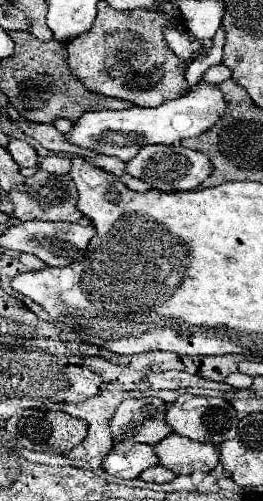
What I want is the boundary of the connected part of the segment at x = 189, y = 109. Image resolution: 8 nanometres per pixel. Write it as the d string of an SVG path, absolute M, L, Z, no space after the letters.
M198 82L198 86L170 102L164 102L158 108L126 108L126 110L98 110L98 112L84 112L76 122L74 128L64 134L64 140L94 150L96 154L114 156L118 160L128 162L136 156L136 152L146 144L172 144L176 140L192 138L202 132L206 132L210 126L218 122L226 108L226 102L222 98L222 92L214 84Z

